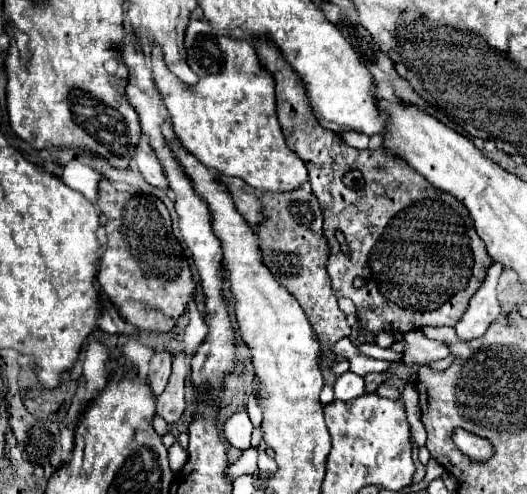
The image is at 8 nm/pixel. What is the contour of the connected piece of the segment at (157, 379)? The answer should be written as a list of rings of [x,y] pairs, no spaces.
[[[159,350],[151,358],[147,380],[149,380],[155,396],[159,396],[163,392],[163,388],[167,386],[167,380],[169,380],[169,374],[171,374],[171,358],[173,356],[167,350]]]

